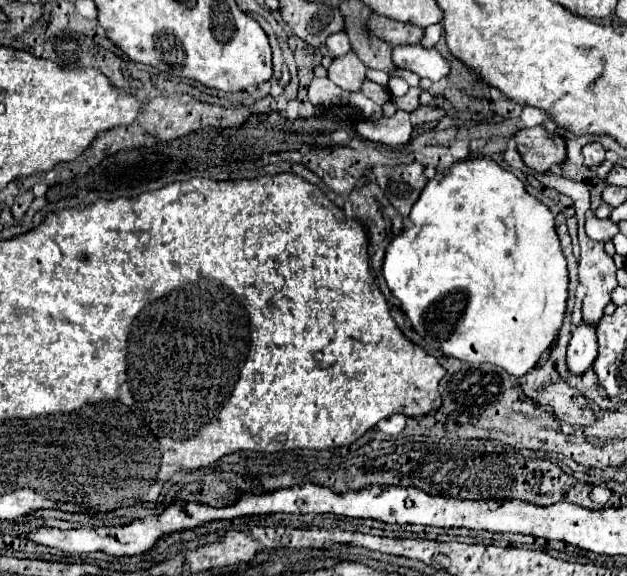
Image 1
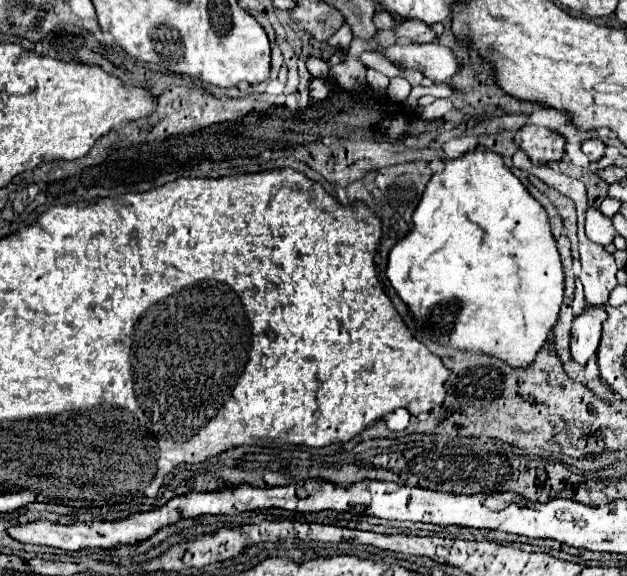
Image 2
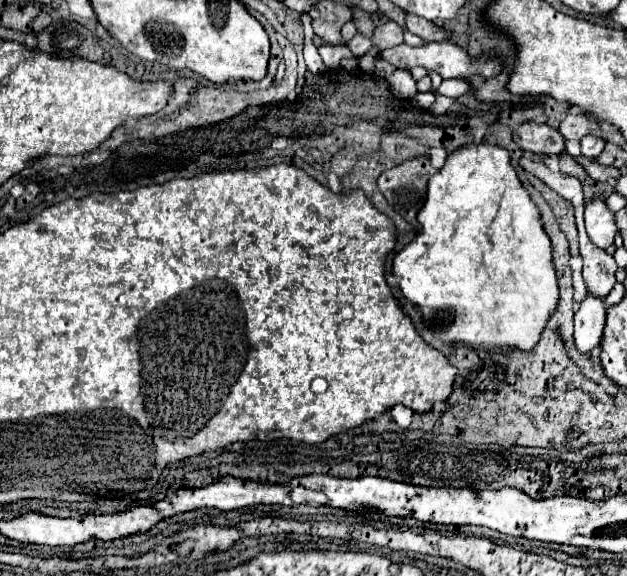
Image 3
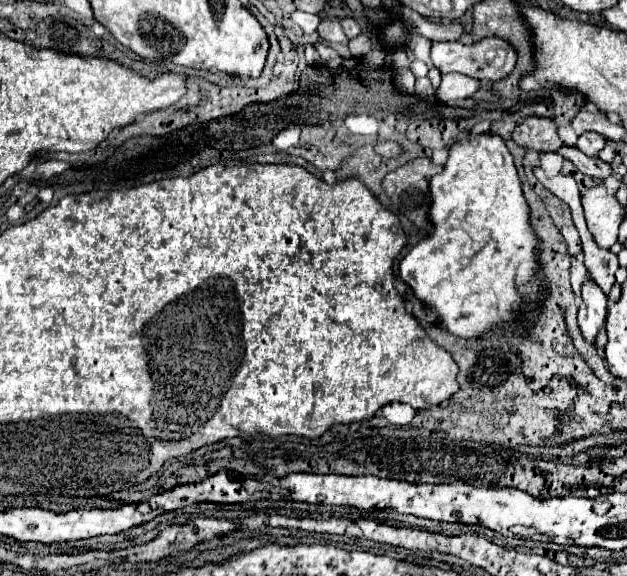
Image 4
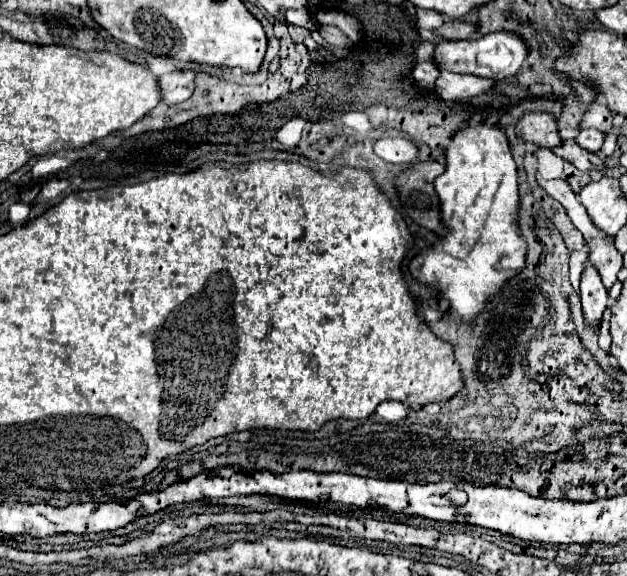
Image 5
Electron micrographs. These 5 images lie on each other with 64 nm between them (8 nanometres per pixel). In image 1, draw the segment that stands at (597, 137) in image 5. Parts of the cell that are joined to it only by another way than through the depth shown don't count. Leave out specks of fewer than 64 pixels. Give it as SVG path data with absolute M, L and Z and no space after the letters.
M592 142L592 144L586 144L582 148L582 154L584 154L584 164L586 166L598 166L602 160L604 160L604 146L598 144L598 142Z

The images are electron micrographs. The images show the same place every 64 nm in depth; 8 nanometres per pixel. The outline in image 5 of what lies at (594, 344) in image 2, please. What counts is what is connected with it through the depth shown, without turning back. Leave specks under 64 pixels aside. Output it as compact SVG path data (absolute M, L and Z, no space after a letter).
M588 262L584 264L584 272L580 280L580 300L586 322L590 326L600 324L608 302L608 290L604 288L604 284L600 284L600 274L596 274L596 268L592 268L592 264Z

